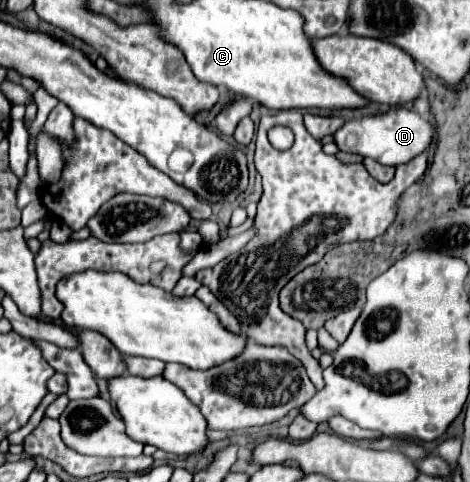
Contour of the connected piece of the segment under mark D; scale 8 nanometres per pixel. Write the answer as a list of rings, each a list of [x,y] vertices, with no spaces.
[[[398,107],[378,115],[366,115],[360,119],[346,121],[334,135],[334,143],[344,153],[356,153],[362,157],[372,157],[382,165],[400,165],[408,163],[422,151],[426,151],[434,137],[434,127],[428,119],[420,117],[416,111]]]

